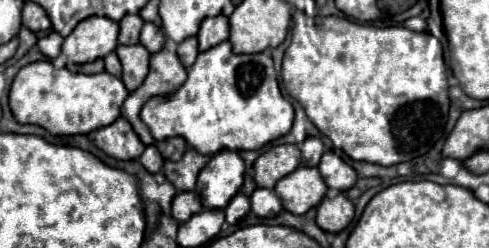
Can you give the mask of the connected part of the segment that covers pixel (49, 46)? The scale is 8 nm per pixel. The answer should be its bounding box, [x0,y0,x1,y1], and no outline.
[38,32,64,60]

